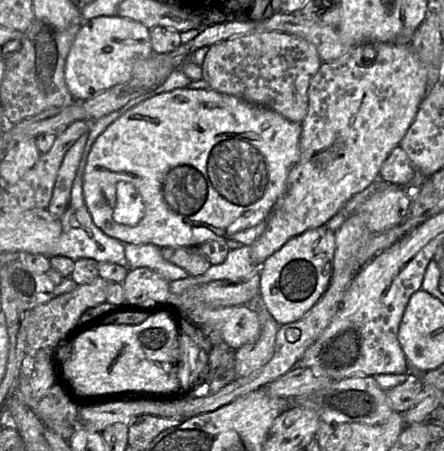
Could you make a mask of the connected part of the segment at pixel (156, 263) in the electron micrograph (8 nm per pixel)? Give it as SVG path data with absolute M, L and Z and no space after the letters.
M154 244L124 245L127 267L129 269L147 267L159 273L168 281L174 281L187 277L189 274L181 267L165 260L161 255L161 248Z

